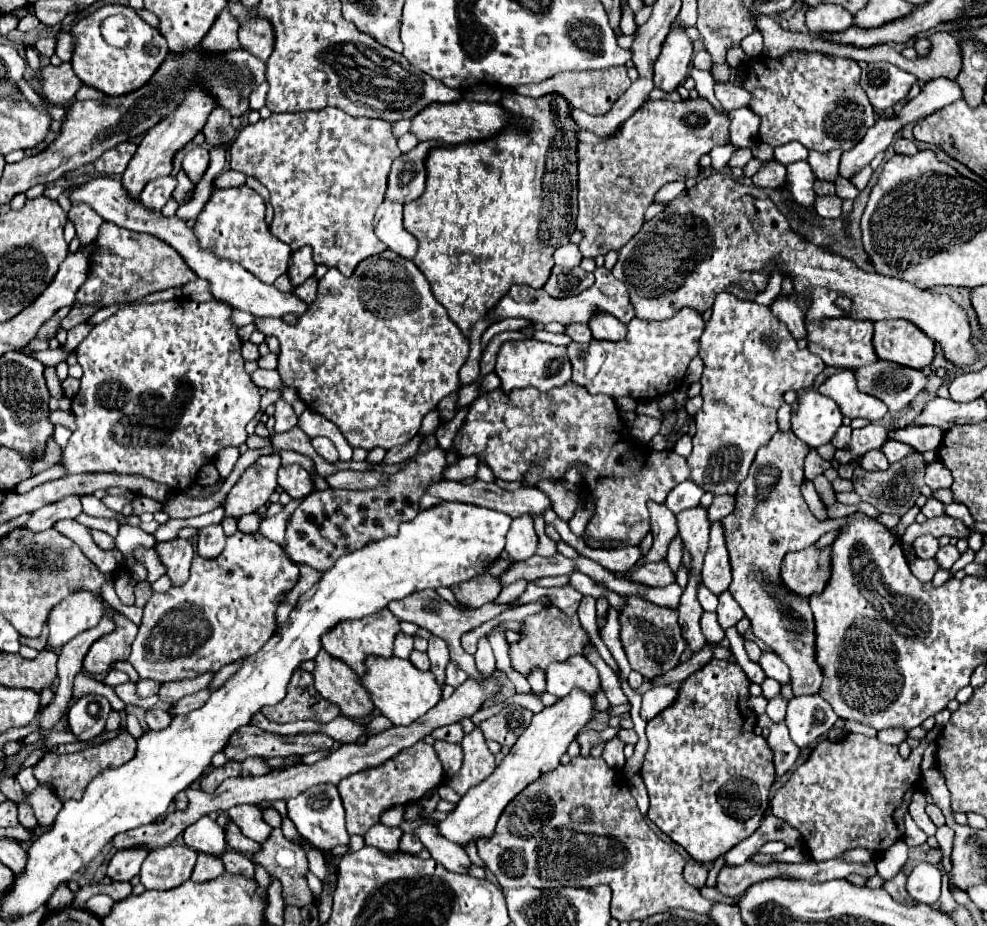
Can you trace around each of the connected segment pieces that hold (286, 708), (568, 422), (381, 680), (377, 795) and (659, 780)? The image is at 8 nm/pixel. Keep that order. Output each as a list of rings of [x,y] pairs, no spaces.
[[[302,669],[294,673],[286,699],[278,703],[278,707],[264,707],[262,713],[266,715],[268,721],[276,721],[276,723],[298,721],[298,719],[330,723],[340,715],[340,711],[332,703],[328,703],[314,691],[312,673]]]
[[[572,381],[550,389],[548,393],[540,393],[536,389],[514,389],[504,393],[500,387],[482,393],[472,401],[468,407],[466,419],[462,421],[452,447],[456,449],[458,457],[476,455],[484,465],[492,469],[496,479],[502,481],[522,481],[526,479],[530,465],[538,463],[542,467],[542,479],[560,481],[570,467],[576,467],[582,477],[582,487],[590,495],[594,503],[594,513],[584,531],[584,543],[592,549],[614,549],[618,543],[638,547],[646,533],[650,533],[650,517],[646,503],[656,501],[664,503],[666,495],[682,481],[690,477],[690,467],[684,457],[676,455],[674,451],[644,451],[640,455],[632,455],[630,437],[626,437],[626,425],[620,417],[620,411],[614,399],[606,395],[590,395],[582,393]]]
[[[370,657],[366,667],[368,671],[360,681],[370,691],[378,711],[388,717],[392,725],[410,725],[442,699],[442,687],[436,683],[436,677],[430,671],[420,673],[408,659]]]
[[[416,743],[414,747],[394,755],[392,759],[388,759],[386,763],[382,763],[380,767],[370,767],[370,769],[364,769],[360,773],[354,773],[354,775],[348,775],[346,779],[342,779],[338,783],[338,791],[340,791],[340,797],[344,801],[344,809],[346,809],[346,831],[350,835],[366,835],[366,831],[374,825],[374,823],[380,823],[380,815],[384,811],[388,811],[390,807],[396,807],[396,805],[410,805],[410,803],[416,803],[424,797],[424,793],[428,791],[434,791],[438,789],[440,785],[444,783],[444,769],[442,769],[442,763],[438,759],[438,755],[434,753],[434,747],[430,747],[428,743]]]
[[[712,659],[682,683],[678,701],[646,725],[650,747],[642,765],[642,779],[650,797],[648,819],[672,841],[682,845],[698,863],[712,863],[730,847],[750,837],[762,823],[768,807],[768,795],[774,785],[774,763],[766,741],[752,731],[756,715],[746,707],[748,685],[750,681],[740,665]]]

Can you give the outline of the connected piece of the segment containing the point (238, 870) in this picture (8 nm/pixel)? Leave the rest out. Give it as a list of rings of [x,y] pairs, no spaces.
[[[224,851],[220,855],[224,867],[228,873],[234,873],[234,875],[254,875],[254,865],[250,863],[250,859],[242,853],[236,853],[236,851]]]

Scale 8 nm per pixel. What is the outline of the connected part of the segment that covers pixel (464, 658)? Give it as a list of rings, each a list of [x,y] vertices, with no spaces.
[[[420,591],[420,593],[414,593],[414,595],[408,595],[406,599],[400,599],[400,601],[394,601],[394,603],[388,603],[388,609],[394,613],[394,617],[398,617],[400,621],[410,621],[410,623],[416,623],[418,627],[424,627],[428,629],[432,635],[438,635],[440,639],[444,639],[448,643],[448,649],[450,649],[450,657],[452,661],[458,663],[458,667],[462,667],[468,677],[470,675],[480,675],[480,671],[476,669],[474,665],[474,657],[464,653],[464,649],[460,647],[460,637],[472,629],[476,629],[478,625],[482,625],[484,621],[500,615],[502,611],[506,611],[508,607],[506,605],[494,605],[494,603],[488,603],[484,607],[478,607],[478,609],[464,609],[464,611],[458,611],[454,609],[450,603],[446,603],[442,597],[436,595],[436,591]]]

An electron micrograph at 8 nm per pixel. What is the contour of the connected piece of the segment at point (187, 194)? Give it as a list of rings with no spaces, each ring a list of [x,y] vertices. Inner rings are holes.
[[[180,171],[176,175],[176,179],[178,179],[178,187],[172,197],[178,201],[178,205],[184,205],[194,197],[194,183],[190,183],[190,179],[184,175],[184,171]]]

